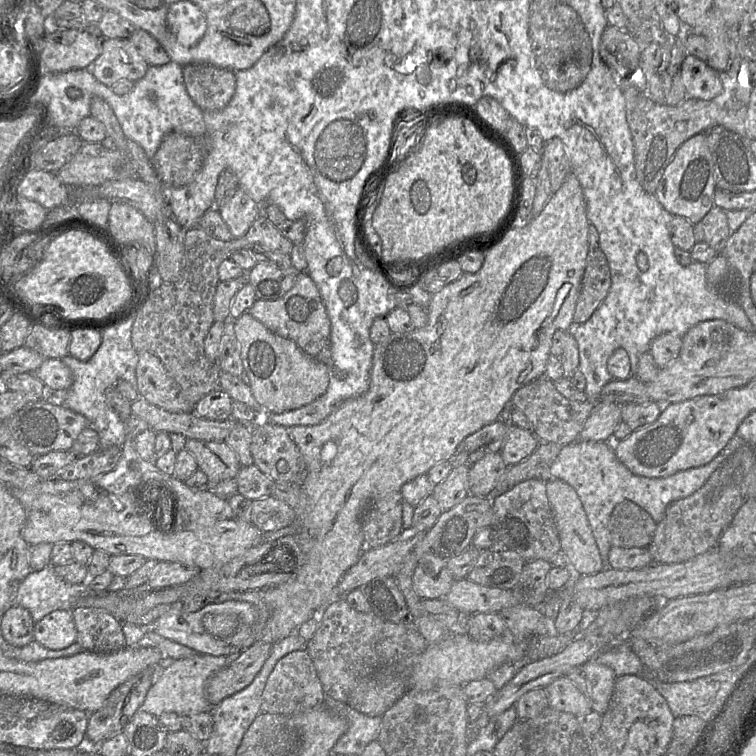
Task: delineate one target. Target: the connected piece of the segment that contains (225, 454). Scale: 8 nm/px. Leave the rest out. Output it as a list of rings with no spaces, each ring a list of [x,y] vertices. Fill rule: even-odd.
[[[187,439],[185,449],[195,457],[198,469],[207,475],[209,488],[235,478],[241,468],[237,454],[225,441]]]

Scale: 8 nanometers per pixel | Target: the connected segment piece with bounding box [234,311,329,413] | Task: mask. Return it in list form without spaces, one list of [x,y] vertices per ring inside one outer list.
[[[248,311],[234,320],[239,354],[255,400],[271,413],[301,408],[321,397],[329,385],[328,366],[304,353],[292,340],[271,332]]]

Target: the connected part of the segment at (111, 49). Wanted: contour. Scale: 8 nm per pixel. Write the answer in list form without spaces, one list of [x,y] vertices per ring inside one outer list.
[[[129,37],[103,39],[101,53],[90,69],[98,81],[111,87],[120,80],[137,82],[148,67]]]

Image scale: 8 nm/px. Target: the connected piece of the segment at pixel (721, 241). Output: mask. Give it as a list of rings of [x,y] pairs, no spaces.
[[[713,206],[704,218],[694,225],[695,244],[707,243],[718,254],[722,253],[731,235],[727,211]]]

